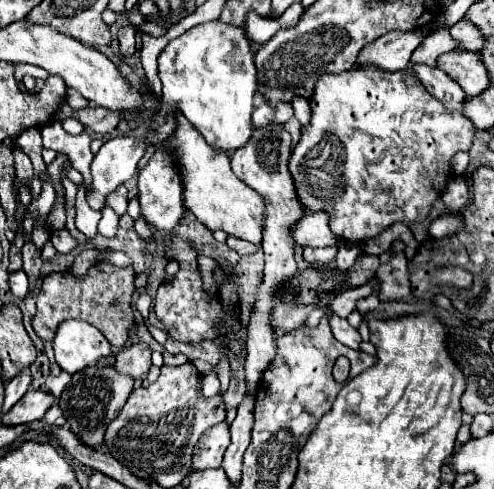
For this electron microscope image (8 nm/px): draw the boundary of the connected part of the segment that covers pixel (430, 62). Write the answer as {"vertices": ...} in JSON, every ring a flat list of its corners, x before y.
{"vertices":[[439,16,439,24,437,28,421,42,421,46,417,46,417,50,413,52,411,62,415,64,427,64,427,66,437,66,437,58,445,52,451,52,457,48,457,40,451,38,449,30,443,24,443,16]]}

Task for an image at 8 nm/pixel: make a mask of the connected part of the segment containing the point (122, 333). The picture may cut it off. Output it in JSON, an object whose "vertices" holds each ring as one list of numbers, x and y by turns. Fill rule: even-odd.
{"vertices":[[105,262,95,264,89,272,89,278,77,280,71,272,65,274,49,274,43,278,41,292,37,294,37,314,33,316,33,328,43,340,53,340,59,324,69,318,81,318,93,324,111,346,123,346,129,338,129,328,133,326,133,310,131,298,135,292,135,272,131,268,117,268],[115,294,115,306,111,300]]}

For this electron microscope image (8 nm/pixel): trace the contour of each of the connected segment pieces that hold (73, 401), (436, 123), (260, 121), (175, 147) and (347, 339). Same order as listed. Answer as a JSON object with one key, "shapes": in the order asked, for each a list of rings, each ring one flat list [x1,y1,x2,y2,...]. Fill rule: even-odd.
{"shapes":[[[89,366,71,376,71,382,59,396,59,406,65,414,65,420,77,438,93,448,103,448,103,430,111,422,121,406,127,402,133,390,133,378,117,372,113,366]],[[367,64,367,66,357,66,357,68,341,72,341,74,325,74,317,82,315,92,313,92,309,102,311,102,311,124,307,128,303,128,303,132,301,132,301,140,295,146,291,160,289,160,289,170,293,174,299,198,301,198,301,202,305,202,305,208,309,212,317,212,317,210,329,212,331,230,341,240,363,242,367,238,379,236,379,232,387,230,393,222,405,222,405,224,425,222,425,218,431,210,431,204,441,196,441,190,445,190,445,182,449,180,449,174,451,174,453,154,457,154,461,150,469,150,473,136,475,136,475,130,473,130,473,124,469,122,469,118,463,114,449,114,449,110,445,110,441,106,441,102,437,102,433,96,429,96,425,86,421,86,419,78,409,68,401,70,401,72,387,72,387,70,381,70,373,64]],[[257,92,254,95,254,110,252,113,252,124,255,128,265,128,271,122,275,122,275,112,273,108,266,104,263,95]],[[177,114,175,134,161,146,177,158,185,186,185,208,191,210,201,224,213,232,223,230,229,236,261,244,265,220,263,198,233,174,227,154,217,154,217,150,213,150,213,146,209,146,205,138,201,138,201,134,197,134,197,130,193,130,193,126,181,118,181,114]],[[333,316,331,320,329,320,329,324,331,324,331,332,333,332,333,336,341,342,341,344,345,344,345,346,349,346,349,348,359,348,359,344,361,344,361,336,359,336,359,332,347,322,347,318,339,318,339,316]]]}

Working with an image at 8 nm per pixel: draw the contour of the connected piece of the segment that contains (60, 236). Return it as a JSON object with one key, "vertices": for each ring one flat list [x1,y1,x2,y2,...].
{"vertices":[[67,228,55,230,55,232,53,231,51,240,53,240,53,244,55,244,57,251,62,254,70,253,71,250,77,248,77,240,75,240,75,236,73,236]]}

